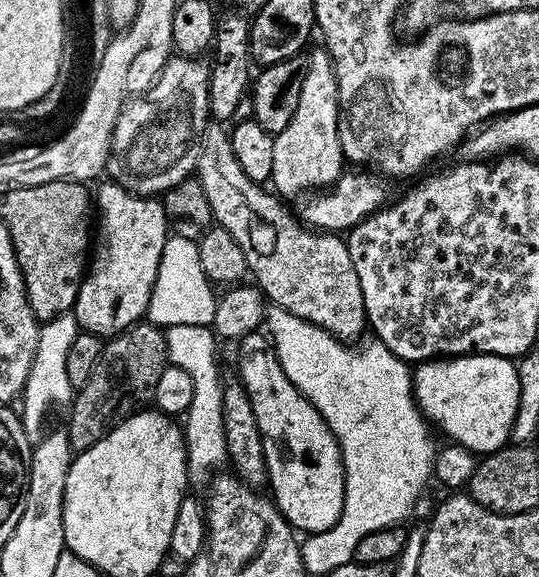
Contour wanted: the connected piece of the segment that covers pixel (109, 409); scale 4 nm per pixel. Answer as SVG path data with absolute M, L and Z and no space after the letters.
M139 321L133 327L113 336L103 346L100 361L92 369L92 377L77 390L71 400L70 421L66 425L70 448L75 454L96 445L112 429L120 426L129 415L151 406L160 373L168 366L166 333L163 328L147 321Z

